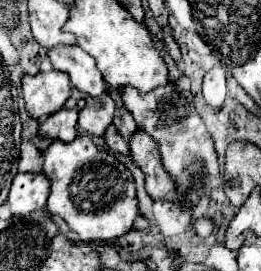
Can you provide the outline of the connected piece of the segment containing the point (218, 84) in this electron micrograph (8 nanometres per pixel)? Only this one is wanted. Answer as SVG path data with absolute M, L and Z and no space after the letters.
M221 66L211 68L203 78L203 96L205 102L213 108L221 108L225 100L227 88L225 88L225 70Z

